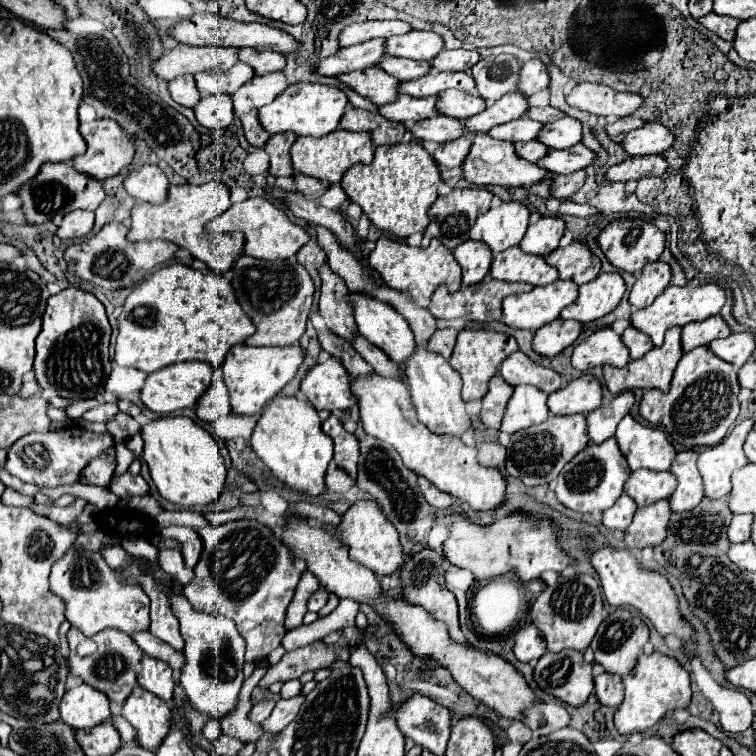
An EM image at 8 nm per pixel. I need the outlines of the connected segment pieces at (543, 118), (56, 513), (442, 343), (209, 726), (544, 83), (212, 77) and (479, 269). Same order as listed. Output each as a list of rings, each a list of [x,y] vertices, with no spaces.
[[[545,106],[545,108],[529,108],[529,110],[525,112],[525,116],[531,118],[531,120],[537,120],[537,122],[551,122],[551,120],[559,120],[559,118],[563,118],[565,114],[559,112],[557,108]]]
[[[77,498],[77,502],[75,502],[75,504],[71,504],[71,506],[67,506],[67,508],[55,508],[55,506],[45,506],[45,504],[33,504],[33,506],[31,506],[31,510],[33,510],[35,514],[43,516],[43,518],[53,520],[53,522],[69,524],[69,520],[71,520],[71,518],[75,518],[75,516],[81,512],[81,508],[83,508],[85,504],[87,504],[85,500]]]
[[[443,328],[443,330],[437,330],[437,332],[431,336],[427,348],[429,348],[429,352],[441,354],[445,360],[449,360],[451,354],[453,354],[455,340],[457,340],[457,330],[453,330],[453,328]]]
[[[213,719],[208,721],[202,729],[202,734],[210,741],[219,738],[219,736],[222,734],[219,720]]]
[[[539,58],[529,60],[527,64],[521,66],[519,70],[519,82],[517,82],[517,92],[521,92],[523,96],[533,96],[535,92],[543,90],[549,86],[549,76],[547,76],[547,68]]]
[[[237,62],[231,70],[225,70],[225,72],[199,72],[199,74],[195,74],[195,84],[197,84],[197,90],[201,92],[201,96],[233,94],[247,80],[251,80],[253,74],[255,72],[247,64]]]
[[[467,240],[455,248],[455,260],[459,262],[463,270],[463,284],[479,284],[487,274],[489,274],[489,264],[491,264],[491,250],[487,244],[479,244],[477,240]]]

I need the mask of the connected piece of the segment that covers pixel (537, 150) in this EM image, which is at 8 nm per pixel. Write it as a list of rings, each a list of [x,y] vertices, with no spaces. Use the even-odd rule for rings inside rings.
[[[537,140],[533,142],[523,142],[523,144],[515,144],[515,154],[519,154],[521,158],[529,160],[529,162],[537,162],[541,160],[541,156],[545,154],[547,150],[543,148],[543,144],[537,144]]]

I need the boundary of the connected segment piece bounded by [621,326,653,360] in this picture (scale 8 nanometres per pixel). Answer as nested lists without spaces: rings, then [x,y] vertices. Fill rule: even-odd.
[[[631,326],[623,332],[621,340],[623,340],[623,344],[629,348],[631,360],[641,358],[643,354],[647,354],[647,352],[653,348],[651,338],[649,338],[647,334],[643,334],[643,332],[635,332],[635,328],[631,328]]]

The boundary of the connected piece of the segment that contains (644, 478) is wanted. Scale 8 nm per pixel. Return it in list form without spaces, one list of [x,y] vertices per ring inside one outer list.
[[[635,470],[627,478],[623,492],[635,500],[639,508],[649,506],[657,500],[671,498],[671,492],[675,490],[675,476],[669,472],[647,472],[647,470]]]

